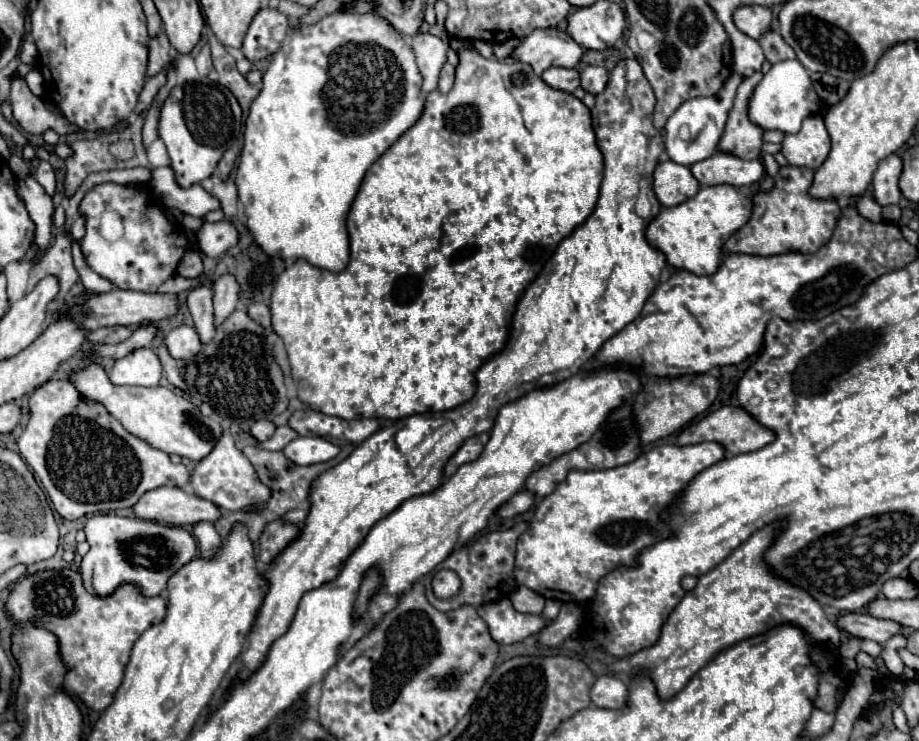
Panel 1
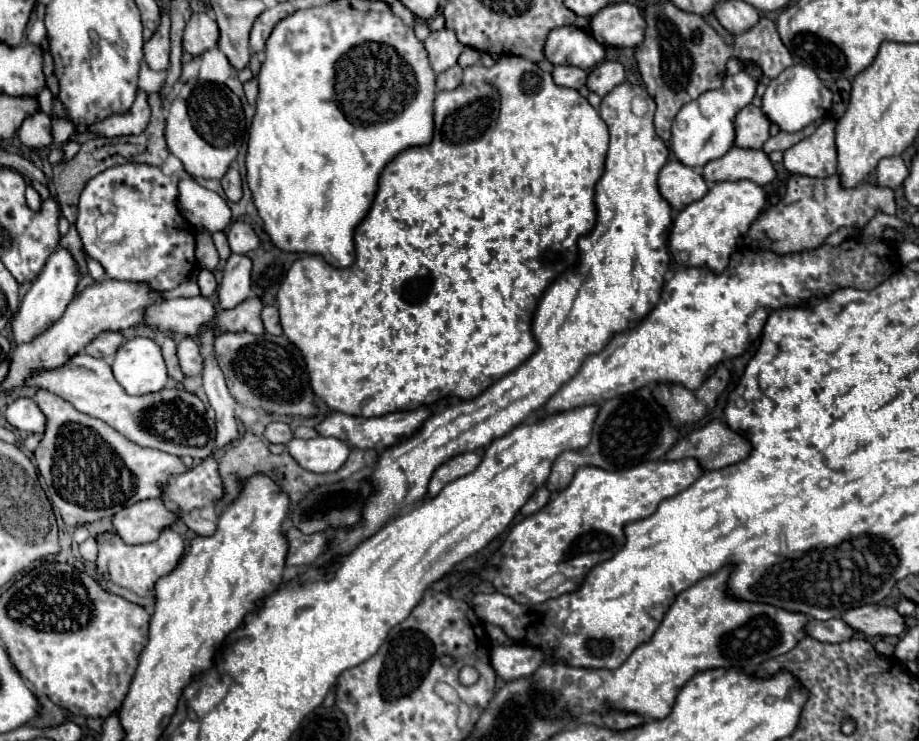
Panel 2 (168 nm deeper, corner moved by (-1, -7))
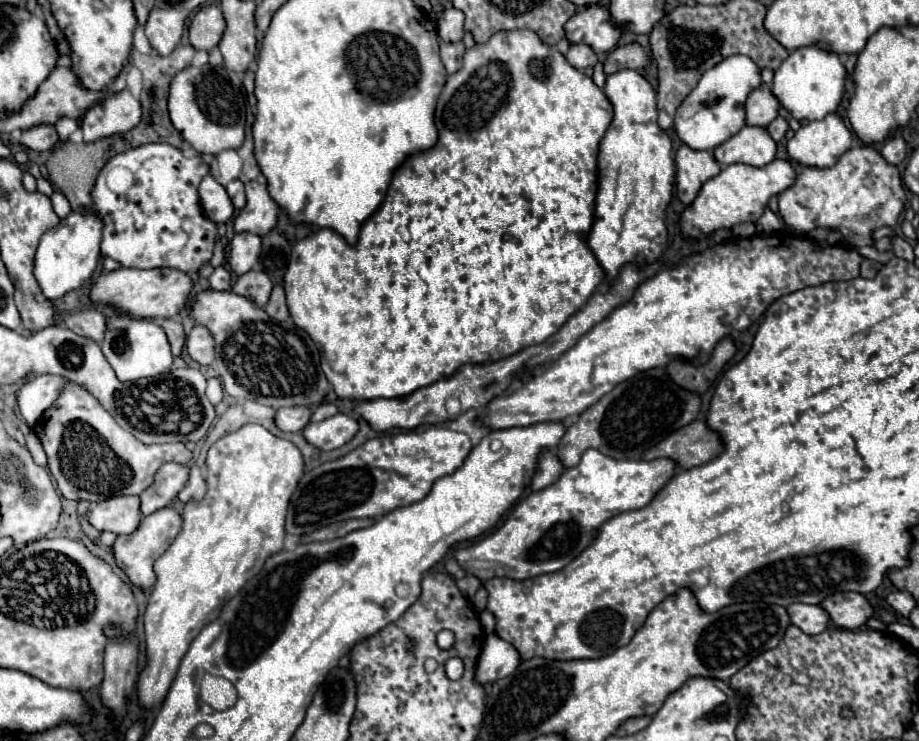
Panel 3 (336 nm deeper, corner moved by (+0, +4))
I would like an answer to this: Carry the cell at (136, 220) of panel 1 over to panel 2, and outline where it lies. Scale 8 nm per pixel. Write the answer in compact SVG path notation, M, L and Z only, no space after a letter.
M149 164L113 166L87 182L79 198L77 230L83 246L113 280L147 284L153 290L177 288L197 266L195 228L177 210L177 176L165 176L161 168Z

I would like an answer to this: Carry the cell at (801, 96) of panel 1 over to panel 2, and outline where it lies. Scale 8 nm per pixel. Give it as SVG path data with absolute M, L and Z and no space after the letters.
M795 64L783 70L777 78L773 78L763 94L763 112L771 118L773 124L779 126L783 132L799 132L817 118L829 114L831 108L831 90L817 78L815 70L809 66Z

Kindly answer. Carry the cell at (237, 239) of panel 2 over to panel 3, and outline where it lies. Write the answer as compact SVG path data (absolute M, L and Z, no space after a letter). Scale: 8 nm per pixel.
M258 181L246 183L246 197L246 207L234 219L234 231L252 231L258 235L266 235L278 223L278 203L270 197L268 187Z

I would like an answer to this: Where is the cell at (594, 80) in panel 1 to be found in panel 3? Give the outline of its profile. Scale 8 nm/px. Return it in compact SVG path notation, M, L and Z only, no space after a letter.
M630 43L624 47L616 47L608 53L608 59L604 63L606 73L614 73L620 69L646 69L650 65L650 57L642 49L640 43Z

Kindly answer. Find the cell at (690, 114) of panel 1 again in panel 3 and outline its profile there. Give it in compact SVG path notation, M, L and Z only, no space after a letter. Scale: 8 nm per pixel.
M732 55L702 75L696 89L676 111L676 133L692 149L712 151L746 125L744 103L750 91L760 85L760 67L746 55Z

